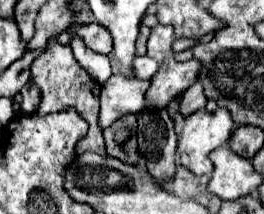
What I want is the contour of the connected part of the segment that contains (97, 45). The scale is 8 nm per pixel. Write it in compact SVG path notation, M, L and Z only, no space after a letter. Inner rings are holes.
M97 22L91 24L79 24L79 26L71 26L69 30L65 30L57 36L57 41L60 44L69 44L69 40L73 36L79 36L87 48L99 52L99 54L109 54L111 52L111 34L107 28L103 28Z

